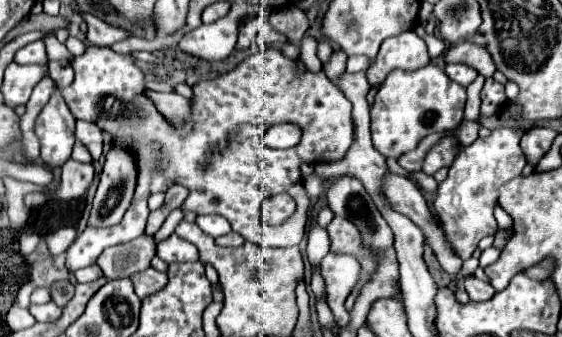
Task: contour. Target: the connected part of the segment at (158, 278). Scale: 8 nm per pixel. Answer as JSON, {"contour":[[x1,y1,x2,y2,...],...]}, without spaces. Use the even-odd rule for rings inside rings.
{"contour":[[149,267,139,275,133,275,131,279,135,283,135,293,139,295,139,299,145,299,151,293,157,293,159,289,163,289,163,285,167,285,167,273,159,273,153,267]]}

